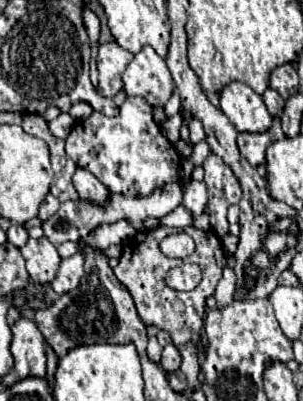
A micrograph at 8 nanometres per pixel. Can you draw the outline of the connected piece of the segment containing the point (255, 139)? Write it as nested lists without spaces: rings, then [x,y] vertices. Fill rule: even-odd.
[[[274,117],[274,123],[264,133],[238,133],[238,149],[248,159],[252,167],[258,167],[264,163],[264,151],[272,141],[284,139],[280,119]]]

